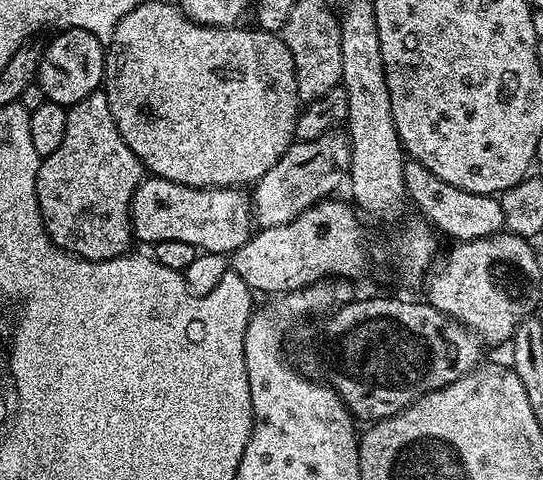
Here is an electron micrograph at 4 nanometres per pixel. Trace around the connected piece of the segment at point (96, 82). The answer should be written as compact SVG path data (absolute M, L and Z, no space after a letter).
M82 26L63 28L56 34L59 35L51 43L48 41L43 49L37 81L48 102L70 108L102 87L107 56L99 35L89 33Z

